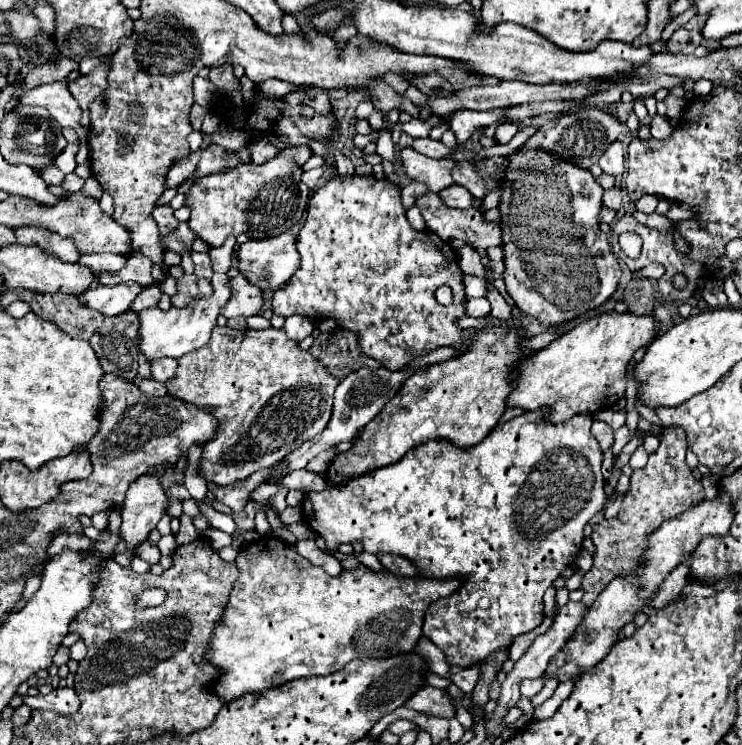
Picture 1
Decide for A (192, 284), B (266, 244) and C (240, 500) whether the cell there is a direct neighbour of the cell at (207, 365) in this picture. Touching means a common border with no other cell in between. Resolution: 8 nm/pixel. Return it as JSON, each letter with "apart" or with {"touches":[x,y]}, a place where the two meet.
{"A":"apart","B":"apart","C":{"touches":[239,480]}}

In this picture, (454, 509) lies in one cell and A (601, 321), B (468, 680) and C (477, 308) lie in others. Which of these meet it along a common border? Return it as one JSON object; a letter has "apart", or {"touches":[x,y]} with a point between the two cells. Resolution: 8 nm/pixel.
{"A":{"touches":[566,419]},"B":{"touches":[470,665]},"C":"apart"}

